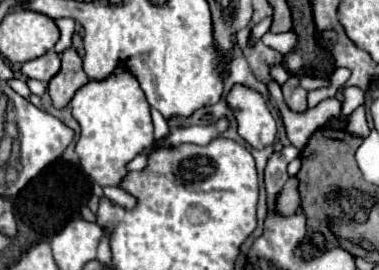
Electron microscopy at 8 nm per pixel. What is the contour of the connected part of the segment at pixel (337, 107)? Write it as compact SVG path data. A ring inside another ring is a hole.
M271 81L269 85L269 93L273 97L273 101L277 103L279 111L281 111L281 117L283 117L283 125L285 125L285 133L287 133L287 139L301 151L309 137L327 123L329 117L335 117L335 115L341 115L341 103L337 99L325 99L321 101L317 107L313 109L307 109L303 113L295 113L291 111L285 101L283 101L283 95L281 95L281 87Z

